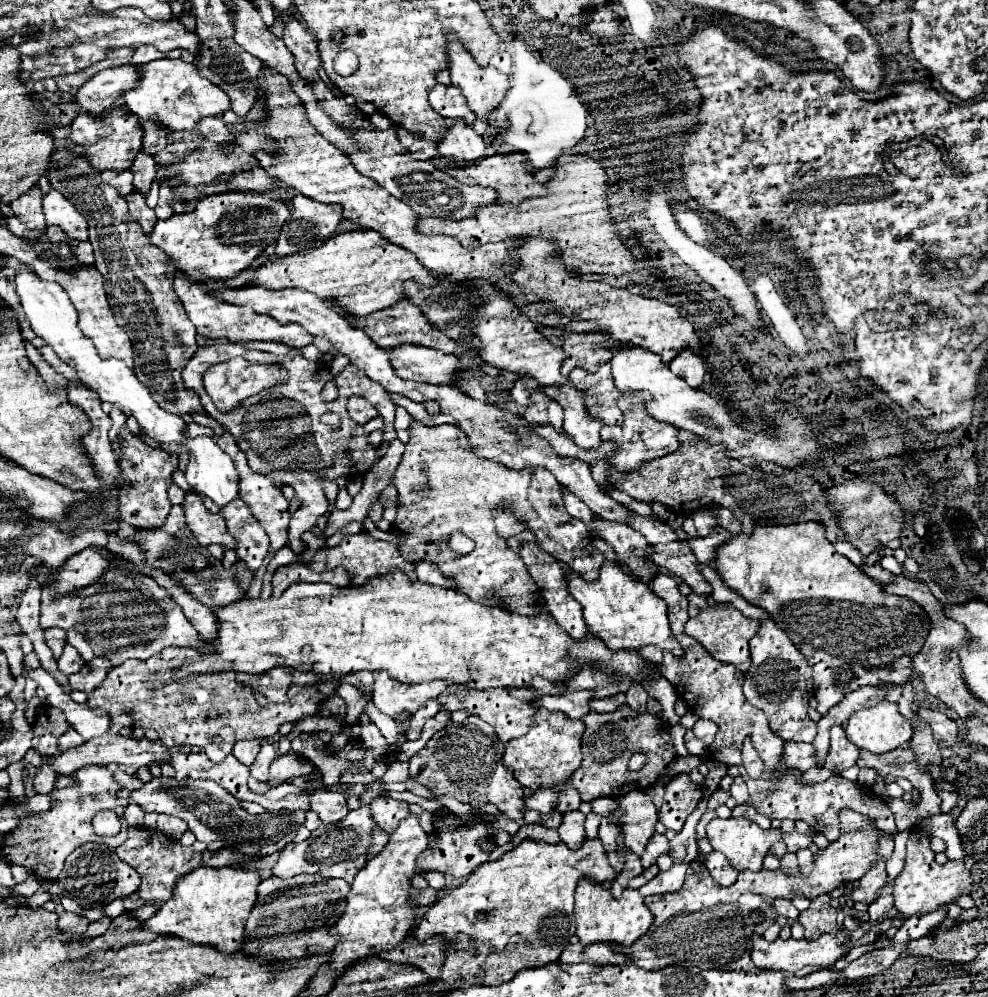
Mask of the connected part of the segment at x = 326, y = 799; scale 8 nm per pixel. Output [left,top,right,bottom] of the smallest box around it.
[308,781,348,823]

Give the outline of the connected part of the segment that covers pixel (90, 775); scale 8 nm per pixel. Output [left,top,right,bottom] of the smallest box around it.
[4,765,128,881]

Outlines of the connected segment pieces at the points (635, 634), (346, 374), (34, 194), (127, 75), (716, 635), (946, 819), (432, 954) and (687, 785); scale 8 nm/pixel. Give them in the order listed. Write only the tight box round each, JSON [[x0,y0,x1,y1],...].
[[562,565,684,657],[184,343,396,557],[12,187,44,229],[74,65,138,115],[686,603,760,673],[918,815,964,861],[378,937,446,977],[660,773,702,831]]

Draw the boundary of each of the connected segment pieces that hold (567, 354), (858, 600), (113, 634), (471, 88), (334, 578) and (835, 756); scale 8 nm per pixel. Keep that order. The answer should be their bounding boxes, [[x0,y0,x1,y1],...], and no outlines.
[[562,331,612,375],[716,523,930,715],[40,565,204,665],[448,35,508,117],[318,567,350,587],[824,725,858,771]]

